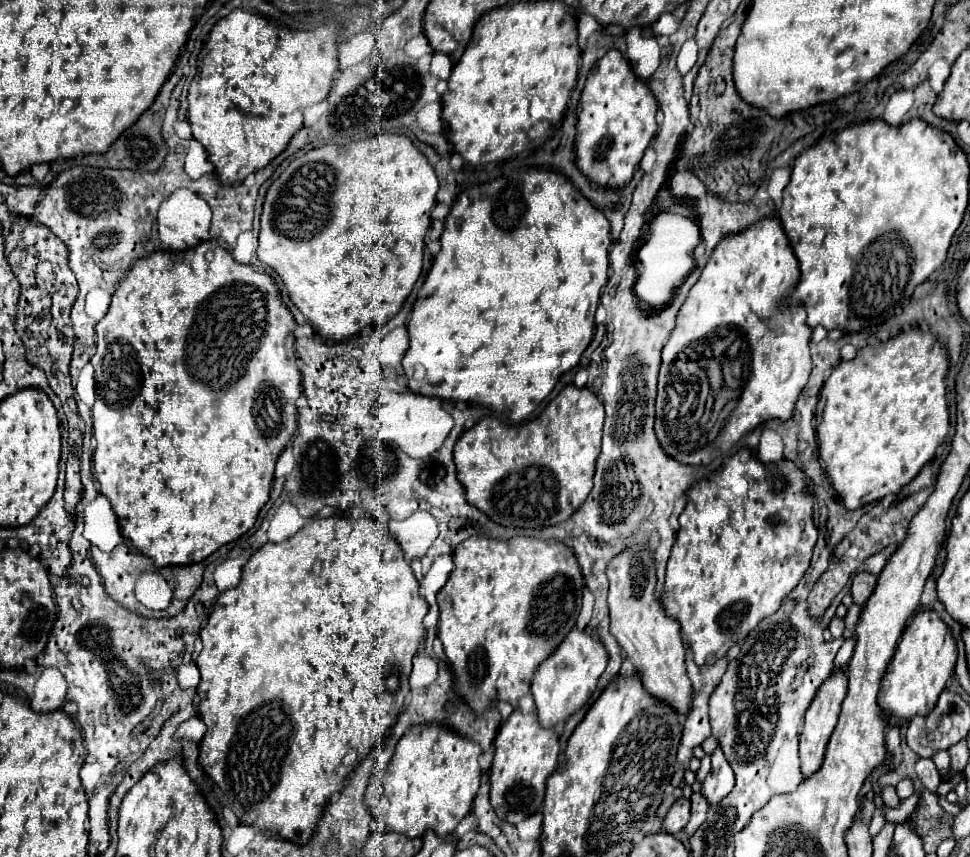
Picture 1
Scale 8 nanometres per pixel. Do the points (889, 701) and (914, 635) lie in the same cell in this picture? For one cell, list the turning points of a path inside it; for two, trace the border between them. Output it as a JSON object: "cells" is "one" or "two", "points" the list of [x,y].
{"cells":"one","points":[[906,668]]}

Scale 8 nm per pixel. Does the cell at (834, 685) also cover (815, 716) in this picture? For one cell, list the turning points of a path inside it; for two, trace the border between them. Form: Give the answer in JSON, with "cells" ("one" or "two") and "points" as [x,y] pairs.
{"cells":"one","points":[[825,707],[818,719]]}

